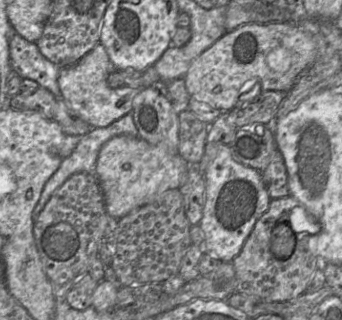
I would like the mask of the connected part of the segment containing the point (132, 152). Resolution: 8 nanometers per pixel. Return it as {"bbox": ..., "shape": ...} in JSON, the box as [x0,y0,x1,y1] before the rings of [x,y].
{"bbox":[95,135,189,220],"shape":[[[119,135],[109,139],[101,147],[95,166],[107,214],[119,220],[153,202],[165,191],[179,188],[189,165],[178,153],[152,145],[140,137]]]}

